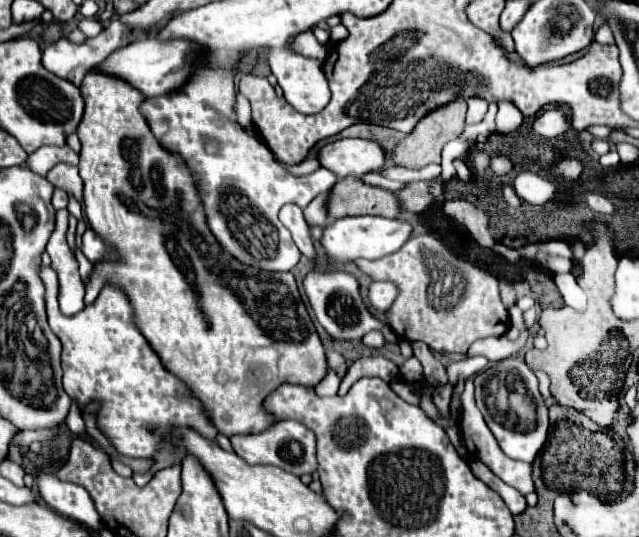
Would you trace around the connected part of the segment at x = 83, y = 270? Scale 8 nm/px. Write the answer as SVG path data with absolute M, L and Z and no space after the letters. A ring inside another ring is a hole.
M75 248L73 252L75 258L79 262L79 273L84 284L88 282L88 277L92 271L93 264L86 259L80 248Z

